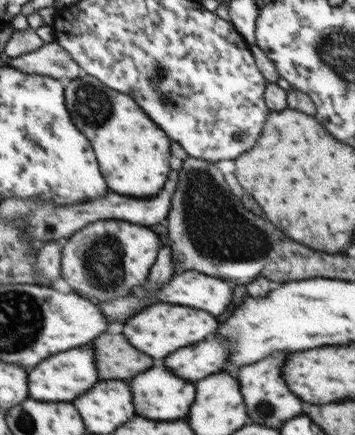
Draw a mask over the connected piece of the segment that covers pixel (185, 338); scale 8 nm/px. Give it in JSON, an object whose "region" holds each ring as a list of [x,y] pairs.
{"region":[[[157,303],[157,305],[147,307],[145,311],[137,313],[135,317],[131,317],[123,325],[123,335],[139,351],[149,353],[155,359],[163,359],[179,347],[187,347],[187,345],[203,341],[209,333],[215,333],[215,329],[219,328],[219,325],[220,323],[215,321],[215,317],[205,311],[197,311],[191,307],[177,307],[177,305],[169,305],[169,303]]]}

